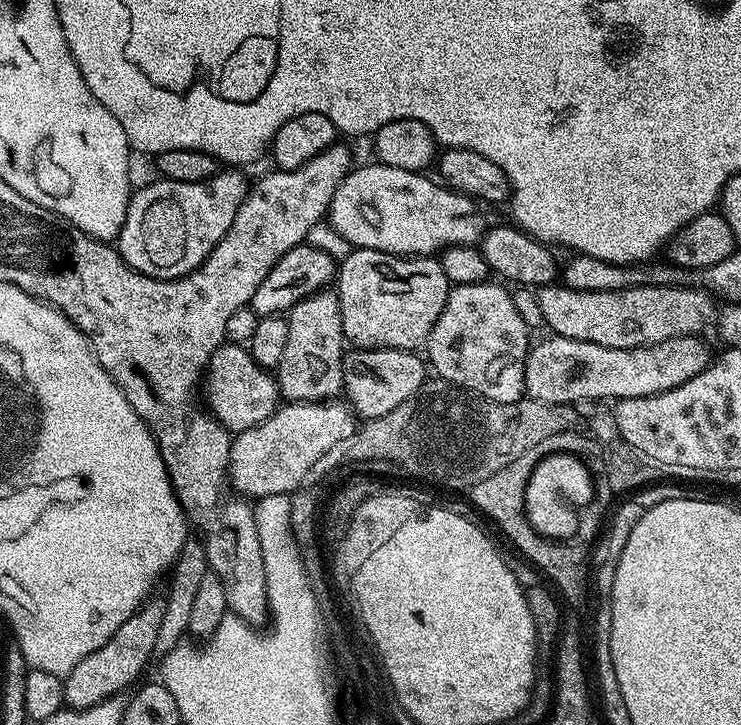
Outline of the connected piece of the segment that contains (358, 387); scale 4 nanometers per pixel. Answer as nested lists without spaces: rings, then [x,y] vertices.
[[[370,348],[352,350],[344,358],[343,395],[361,421],[382,418],[396,406],[416,395],[429,379],[423,355],[407,348]]]

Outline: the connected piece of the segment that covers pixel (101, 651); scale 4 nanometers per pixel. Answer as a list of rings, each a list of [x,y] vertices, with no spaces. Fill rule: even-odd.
[[[163,599],[145,600],[134,615],[126,618],[126,622],[114,630],[107,642],[94,650],[94,654],[86,654],[86,658],[82,658],[82,662],[78,662],[78,666],[63,677],[65,705],[69,708],[98,706],[98,702],[106,702],[111,696],[120,696],[123,688],[131,689],[141,679],[139,676],[143,674],[148,659],[156,652],[158,626],[162,626],[163,613]]]

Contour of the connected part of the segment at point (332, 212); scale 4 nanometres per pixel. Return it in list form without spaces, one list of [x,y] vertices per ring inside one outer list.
[[[379,162],[371,163],[365,168],[356,166],[349,171],[328,207],[330,225],[353,248],[373,248],[379,252],[393,252],[396,256],[432,256],[460,244],[479,245],[486,231],[486,223],[476,209],[479,208],[477,201],[472,197],[465,196],[463,192],[454,192],[435,179],[432,181],[424,172],[398,170]]]

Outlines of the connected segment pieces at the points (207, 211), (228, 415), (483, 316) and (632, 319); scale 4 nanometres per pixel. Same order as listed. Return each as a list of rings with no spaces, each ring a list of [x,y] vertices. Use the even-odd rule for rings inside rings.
[[[220,170],[215,176],[202,182],[174,182],[156,178],[153,184],[148,184],[145,188],[137,187],[128,198],[126,218],[118,237],[120,257],[135,272],[159,280],[179,280],[200,267],[214,250],[216,243],[228,233],[234,222],[234,214],[238,214],[238,206],[242,206],[248,196],[250,180],[240,172],[243,171]]]
[[[225,342],[220,345],[218,350],[214,350],[206,369],[206,375],[202,380],[202,396],[206,401],[208,411],[215,416],[223,428],[227,428],[232,434],[245,432],[250,430],[250,426],[258,426],[262,422],[266,422],[266,418],[274,415],[282,400],[275,375],[269,369],[261,368],[245,345],[231,342]]]
[[[485,282],[482,284],[457,284],[448,293],[448,301],[442,310],[442,314],[438,318],[438,322],[432,327],[432,333],[428,336],[426,341],[426,360],[429,365],[434,369],[441,381],[449,384],[457,384],[460,388],[467,388],[469,393],[476,393],[479,396],[485,396],[487,399],[494,402],[512,402],[521,399],[525,395],[524,390],[524,363],[528,360],[528,353],[530,351],[530,339],[528,340],[528,324],[524,321],[522,313],[516,309],[516,300],[503,288],[505,285],[492,284],[493,282]]]
[[[563,282],[555,284],[545,284],[539,289],[540,292],[536,296],[536,300],[540,303],[540,312],[544,315],[545,320],[549,326],[552,327],[551,331],[558,336],[565,336],[566,338],[574,338],[578,342],[594,342],[598,346],[610,346],[611,348],[645,348],[647,344],[657,344],[658,342],[666,342],[670,338],[678,338],[679,336],[692,336],[695,334],[703,333],[703,328],[708,323],[713,323],[714,317],[718,312],[718,305],[716,306],[713,293],[701,288],[680,288],[674,285],[640,285],[637,288],[626,289],[610,289],[610,290],[574,290],[567,288]]]

